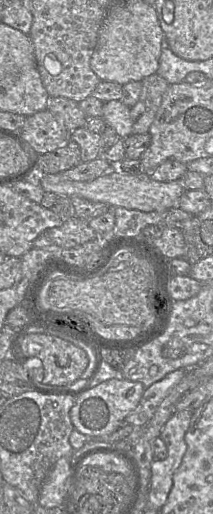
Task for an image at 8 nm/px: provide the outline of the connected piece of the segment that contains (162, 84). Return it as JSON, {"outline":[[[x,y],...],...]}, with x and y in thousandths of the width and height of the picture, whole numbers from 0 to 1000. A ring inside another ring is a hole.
{"outline":[[[742,144],[704,146],[662,158],[667,177],[643,200],[610,210],[620,261],[685,261],[756,204],[793,161]]]}

